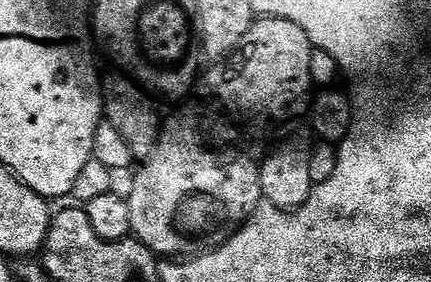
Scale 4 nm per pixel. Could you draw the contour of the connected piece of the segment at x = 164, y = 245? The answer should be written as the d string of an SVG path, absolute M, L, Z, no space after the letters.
M264 17L256 20L255 24L251 26L249 35L245 35L243 42L239 44L238 49L230 57L226 58L222 63L212 64L210 66L211 70L207 74L205 74L206 72L202 74L201 84L194 90L190 100L186 102L188 105L180 113L173 114L168 121L166 118L159 134L159 141L155 144L155 150L153 150L150 157L140 164L143 166L140 167L139 174L136 175L135 182L131 185L131 193L126 194L127 206L129 207L129 223L131 224L134 240L140 241L147 250L155 254L156 258L187 259L192 255L209 253L212 249L219 249L239 230L240 225L246 223L255 214L256 209L260 208L263 201L261 167L263 166L264 156L269 149L267 140L274 135L275 129L281 128L286 121L301 116L306 109L308 112L309 106L312 104L311 53L313 54L313 46L309 35L305 35L305 31L301 31L301 27L297 27L297 23L280 17Z

